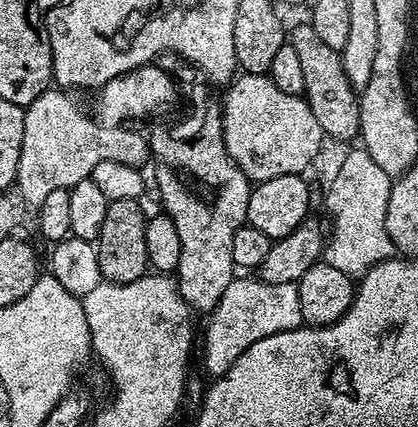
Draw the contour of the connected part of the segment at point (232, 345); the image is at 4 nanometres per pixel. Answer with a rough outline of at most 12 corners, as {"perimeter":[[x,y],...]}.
{"perimeter":[[232,281],[209,316],[214,378],[304,324],[297,284]]}

